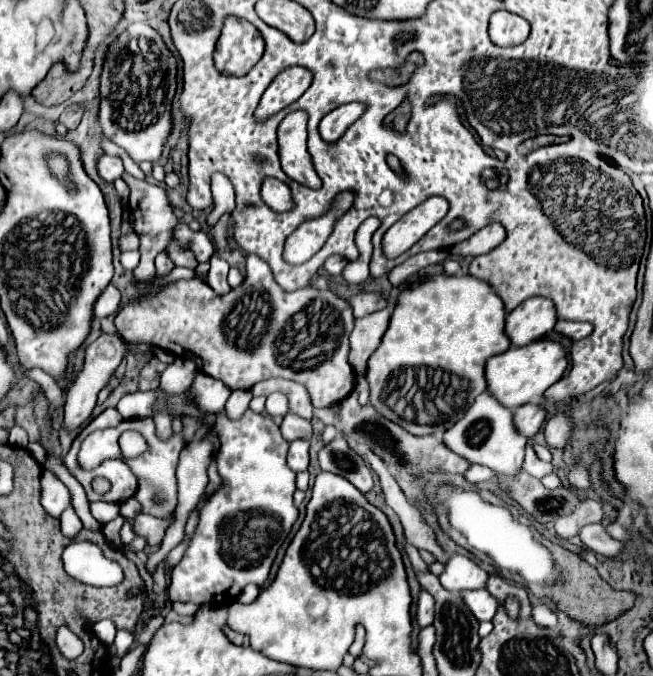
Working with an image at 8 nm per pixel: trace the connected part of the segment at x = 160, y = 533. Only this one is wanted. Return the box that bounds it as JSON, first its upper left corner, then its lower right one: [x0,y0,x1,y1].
[134,514,174,546]

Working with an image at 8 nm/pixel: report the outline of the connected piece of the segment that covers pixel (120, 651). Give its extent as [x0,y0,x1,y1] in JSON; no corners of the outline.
[114,630,134,658]

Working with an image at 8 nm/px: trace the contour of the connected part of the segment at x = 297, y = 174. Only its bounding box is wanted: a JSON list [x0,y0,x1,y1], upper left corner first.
[278,112,322,188]

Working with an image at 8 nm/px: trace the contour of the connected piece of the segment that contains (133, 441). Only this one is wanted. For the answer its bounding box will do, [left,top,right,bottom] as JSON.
[120,432,148,458]

